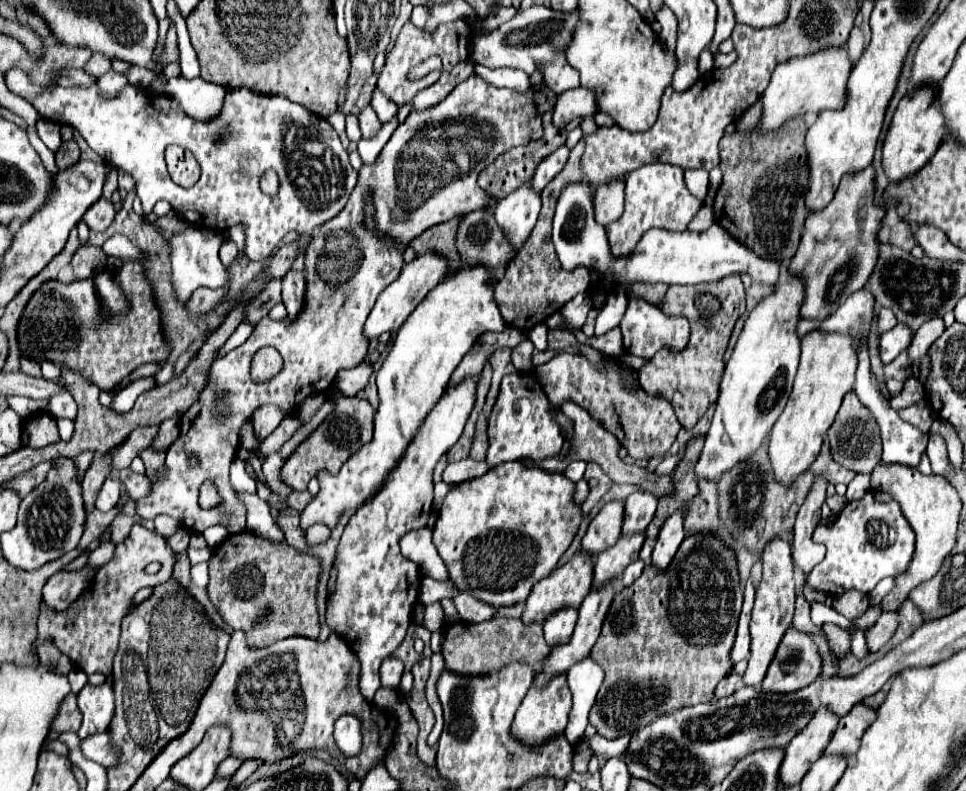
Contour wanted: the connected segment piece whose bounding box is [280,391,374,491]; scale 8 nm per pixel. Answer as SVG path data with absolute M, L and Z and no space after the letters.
M334 391L334 409L332 413L294 449L286 459L280 471L280 479L294 491L306 491L308 481L322 469L328 473L340 471L340 467L350 459L364 443L372 439L374 429L374 409L366 399L346 397L340 391Z

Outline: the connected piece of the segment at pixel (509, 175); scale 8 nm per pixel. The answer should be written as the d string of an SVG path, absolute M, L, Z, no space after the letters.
M548 109L548 111L542 115L542 119L544 119L544 137L542 137L540 141L532 141L532 143L528 143L528 145L524 145L524 147L510 149L508 153L504 153L502 157L498 157L498 159L480 175L480 181L478 181L478 183L484 185L484 189L488 191L488 195L492 195L492 197L496 199L496 203L498 203L500 199L504 199L504 195L508 195L508 193L510 193L512 189L516 189L518 185L530 181L530 177L534 175L538 163L540 163L542 159L546 159L552 151L556 151L558 147L562 147L562 145L566 143L568 133L566 133L566 129L554 127L554 123L552 123L552 109Z

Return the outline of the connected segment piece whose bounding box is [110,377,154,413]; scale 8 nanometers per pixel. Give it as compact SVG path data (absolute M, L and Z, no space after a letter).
M152 377L138 379L138 381L130 383L130 385L128 385L126 389L122 389L122 391L118 393L118 397L114 397L114 401L110 403L112 411L118 411L118 413L126 413L126 411L130 411L130 409L134 407L134 401L138 399L138 395L144 393L144 391L148 391L150 387L154 387Z

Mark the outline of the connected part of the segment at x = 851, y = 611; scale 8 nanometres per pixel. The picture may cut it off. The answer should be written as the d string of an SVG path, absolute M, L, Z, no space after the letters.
M846 591L846 593L842 593L840 597L832 599L832 607L834 607L840 615L844 615L844 617L848 617L848 619L856 619L856 617L864 615L864 611L868 609L868 605L866 605L866 595L864 595L864 593L858 593L858 591Z

